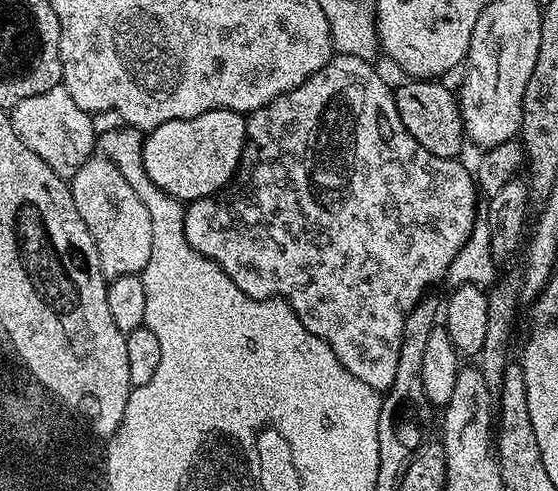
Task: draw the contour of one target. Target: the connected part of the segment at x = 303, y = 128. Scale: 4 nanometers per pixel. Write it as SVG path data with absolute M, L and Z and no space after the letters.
M343 52L333 53L331 60L314 76L310 76L298 88L288 94L279 94L273 102L253 110L246 118L246 140L240 157L240 165L232 176L232 181L208 198L199 198L187 203L184 211L184 235L186 240L202 256L216 262L251 298L282 298L288 303L298 320L314 336L318 336L334 352L334 356L350 372L358 376L362 384L370 384L378 392L386 391L394 384L394 372L398 368L398 348L406 316L429 293L435 282L443 283L448 276L451 261L458 256L459 250L466 244L476 222L476 198L478 187L471 169L463 166L460 158L443 158L426 152L402 124L398 116L396 95L393 87L384 83L382 75L371 62L358 56Z

